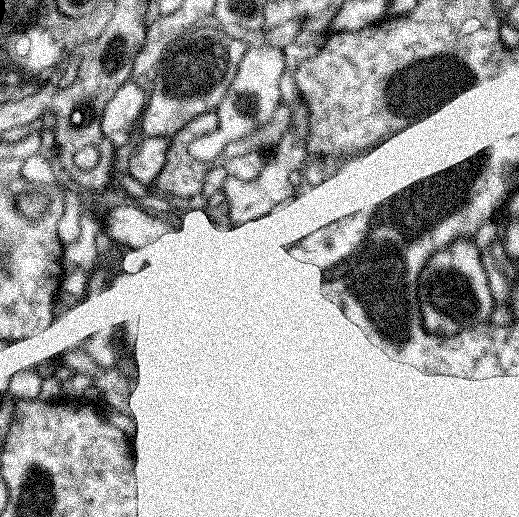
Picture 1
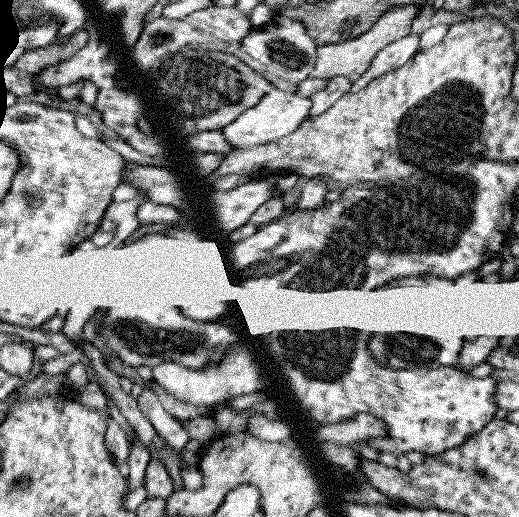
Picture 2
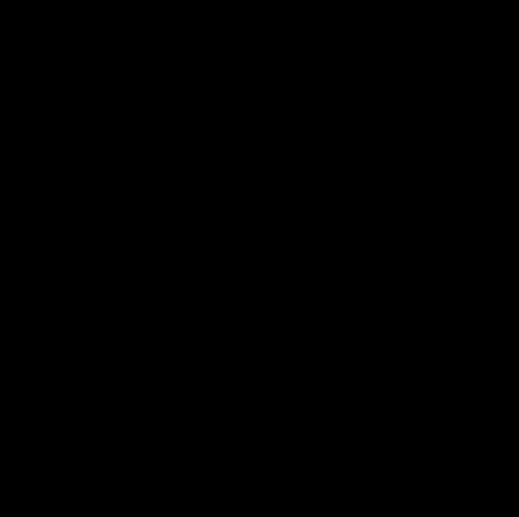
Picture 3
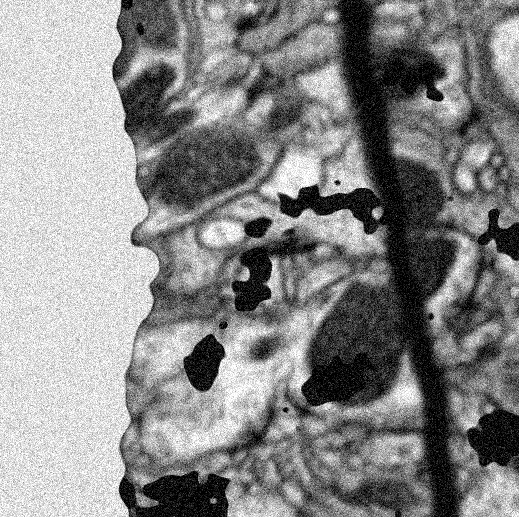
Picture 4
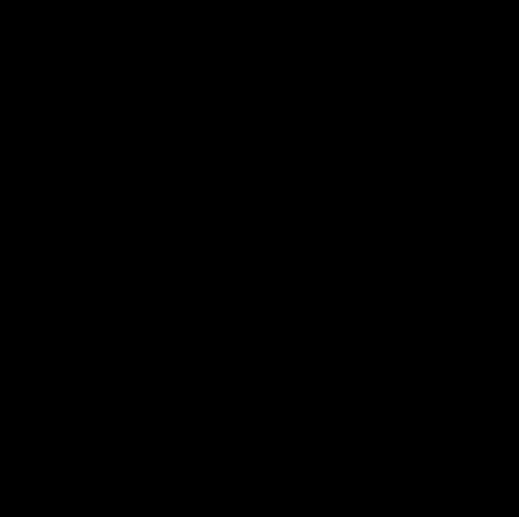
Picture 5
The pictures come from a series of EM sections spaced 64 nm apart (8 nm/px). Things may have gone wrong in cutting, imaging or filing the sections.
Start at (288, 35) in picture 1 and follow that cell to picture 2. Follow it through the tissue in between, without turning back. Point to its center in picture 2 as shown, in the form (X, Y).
(308, 88)

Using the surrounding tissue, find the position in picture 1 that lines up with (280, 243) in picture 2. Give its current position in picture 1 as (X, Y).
(326, 255)

